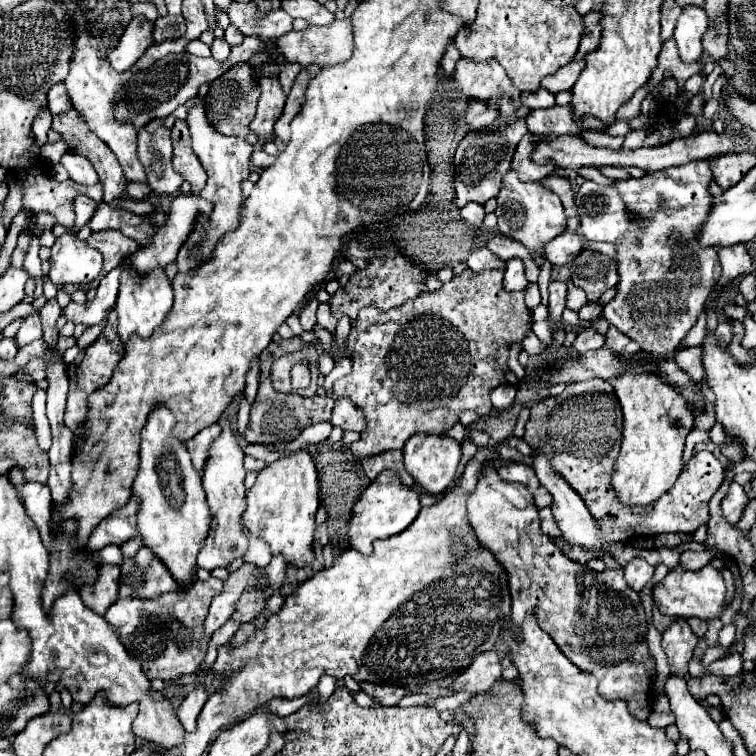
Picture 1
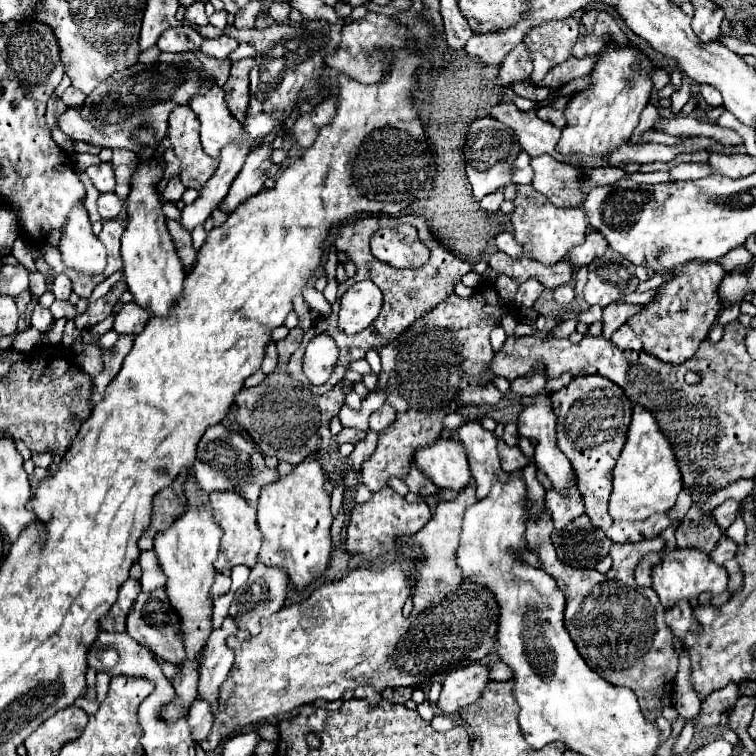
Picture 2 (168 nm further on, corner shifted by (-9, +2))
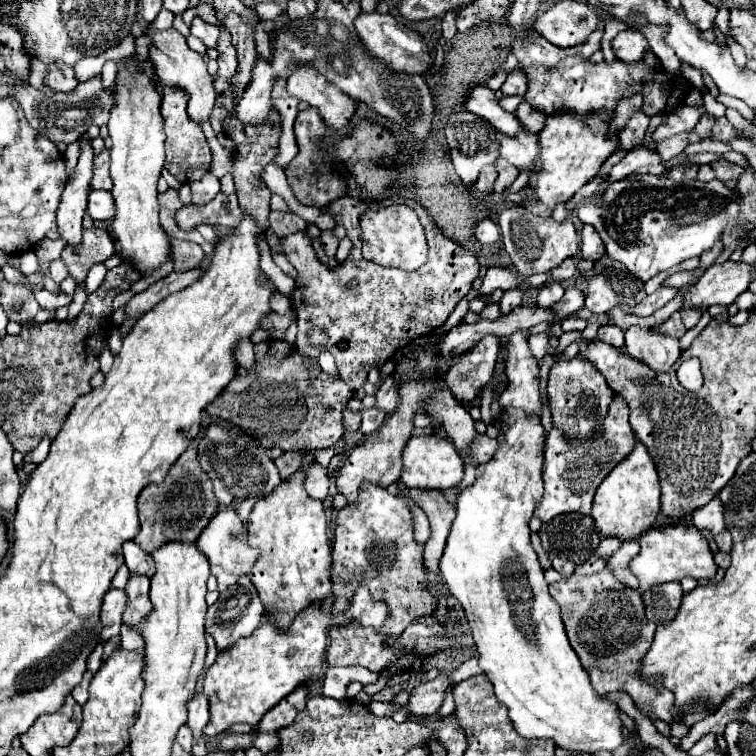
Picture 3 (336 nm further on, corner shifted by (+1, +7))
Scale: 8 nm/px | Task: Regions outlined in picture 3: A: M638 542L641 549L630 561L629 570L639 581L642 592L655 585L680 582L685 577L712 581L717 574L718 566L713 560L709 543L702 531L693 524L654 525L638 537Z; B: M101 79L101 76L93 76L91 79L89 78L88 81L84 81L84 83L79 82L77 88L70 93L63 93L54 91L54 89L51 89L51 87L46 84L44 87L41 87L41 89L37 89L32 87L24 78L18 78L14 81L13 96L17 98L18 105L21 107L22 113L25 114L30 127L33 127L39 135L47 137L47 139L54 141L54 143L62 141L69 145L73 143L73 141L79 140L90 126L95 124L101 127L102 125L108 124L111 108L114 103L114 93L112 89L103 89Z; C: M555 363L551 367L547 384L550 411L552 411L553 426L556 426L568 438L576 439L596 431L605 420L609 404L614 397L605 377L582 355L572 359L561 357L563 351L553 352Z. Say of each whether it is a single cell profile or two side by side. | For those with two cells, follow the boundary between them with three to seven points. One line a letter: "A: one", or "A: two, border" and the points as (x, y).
A: one
B: one
C: one

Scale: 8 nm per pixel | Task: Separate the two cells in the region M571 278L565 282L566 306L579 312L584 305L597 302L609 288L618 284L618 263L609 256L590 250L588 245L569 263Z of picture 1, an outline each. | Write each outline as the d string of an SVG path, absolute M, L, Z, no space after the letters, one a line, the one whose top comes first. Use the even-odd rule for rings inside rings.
M588 245L569 263L573 284L588 296L588 303L597 302L609 288L618 284L618 263L609 256L590 250Z
M569 278L567 282L566 289L566 306L570 308L570 310L574 310L575 312L579 312L584 305L588 304L586 293L581 289L573 284L572 279Z

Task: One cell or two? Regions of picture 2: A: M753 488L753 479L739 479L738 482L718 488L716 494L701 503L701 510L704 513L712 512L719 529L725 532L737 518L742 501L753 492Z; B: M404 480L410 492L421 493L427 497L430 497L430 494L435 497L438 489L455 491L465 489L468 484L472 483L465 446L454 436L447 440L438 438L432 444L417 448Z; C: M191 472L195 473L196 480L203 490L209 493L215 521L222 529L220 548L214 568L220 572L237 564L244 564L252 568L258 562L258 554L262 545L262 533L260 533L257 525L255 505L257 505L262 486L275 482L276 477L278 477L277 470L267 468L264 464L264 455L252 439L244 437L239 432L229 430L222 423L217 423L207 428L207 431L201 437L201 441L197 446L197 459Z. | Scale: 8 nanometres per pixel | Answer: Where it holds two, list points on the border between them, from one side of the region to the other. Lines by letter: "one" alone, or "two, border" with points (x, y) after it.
A: two, border (741, 502), (733, 498), (725, 499), (710, 511)
B: two, border (412, 463), (425, 476), (437, 489)
C: two, border (209, 493), (216, 490), (234, 490), (242, 494), (254, 506)

